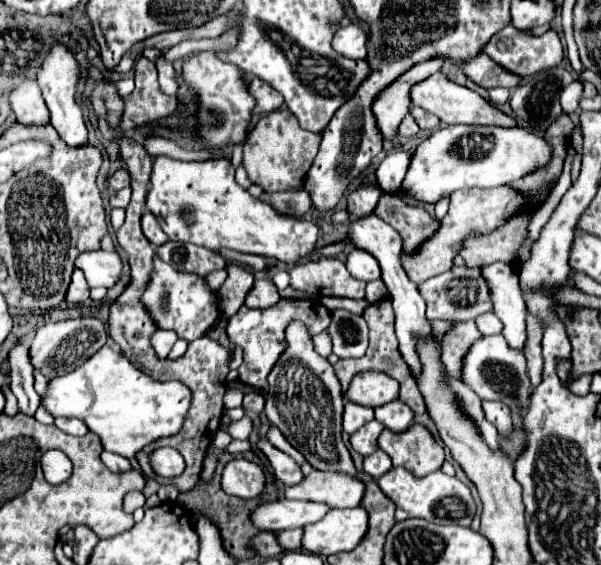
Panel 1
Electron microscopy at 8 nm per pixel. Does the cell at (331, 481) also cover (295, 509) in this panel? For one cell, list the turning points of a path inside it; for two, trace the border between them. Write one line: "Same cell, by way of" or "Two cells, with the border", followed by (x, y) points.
Two cells, with the border (283, 496), (291, 500), (308, 500), (313, 502), (329, 503), (329, 506), (332, 506), (332, 509)

